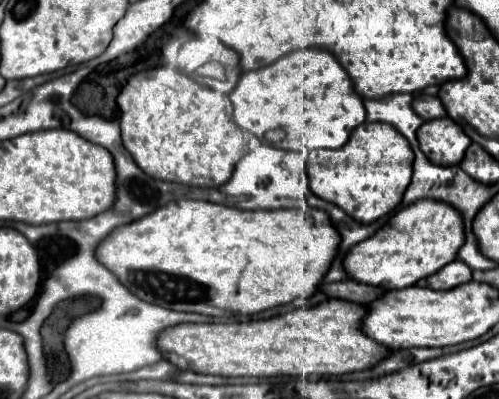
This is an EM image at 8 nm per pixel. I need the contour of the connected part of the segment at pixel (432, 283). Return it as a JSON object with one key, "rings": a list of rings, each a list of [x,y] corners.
{"rings":[[[455,259],[455,261],[447,263],[447,267],[439,269],[435,275],[427,277],[427,287],[431,287],[431,289],[453,289],[453,287],[463,285],[467,281],[471,281],[471,269],[463,261]]]}

